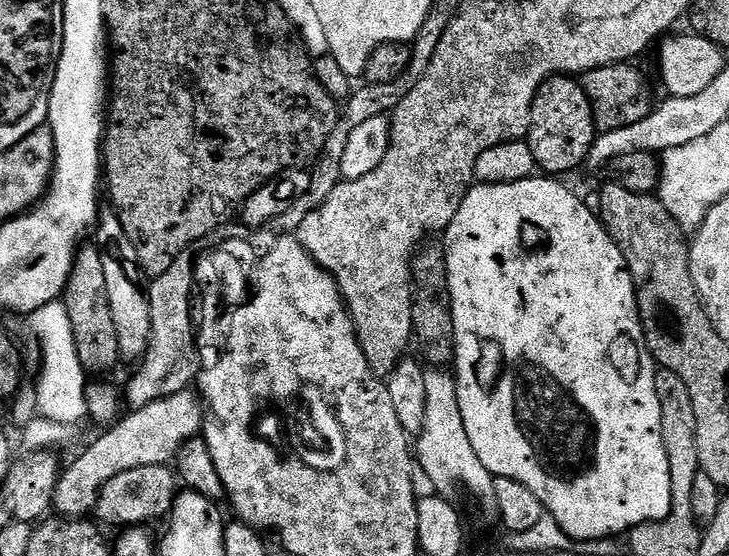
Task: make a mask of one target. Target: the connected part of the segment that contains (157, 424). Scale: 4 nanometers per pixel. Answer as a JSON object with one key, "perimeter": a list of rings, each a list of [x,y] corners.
{"perimeter":[[[192,390],[170,394],[158,402],[150,402],[150,406],[133,408],[127,414],[121,415],[111,427],[101,431],[104,433],[69,468],[67,465],[61,471],[52,499],[55,511],[60,511],[57,513],[61,517],[87,517],[95,509],[106,482],[110,482],[110,478],[118,478],[118,474],[126,474],[126,470],[138,470],[138,466],[171,465],[178,450],[188,440],[201,435],[206,424],[205,405]]]}

